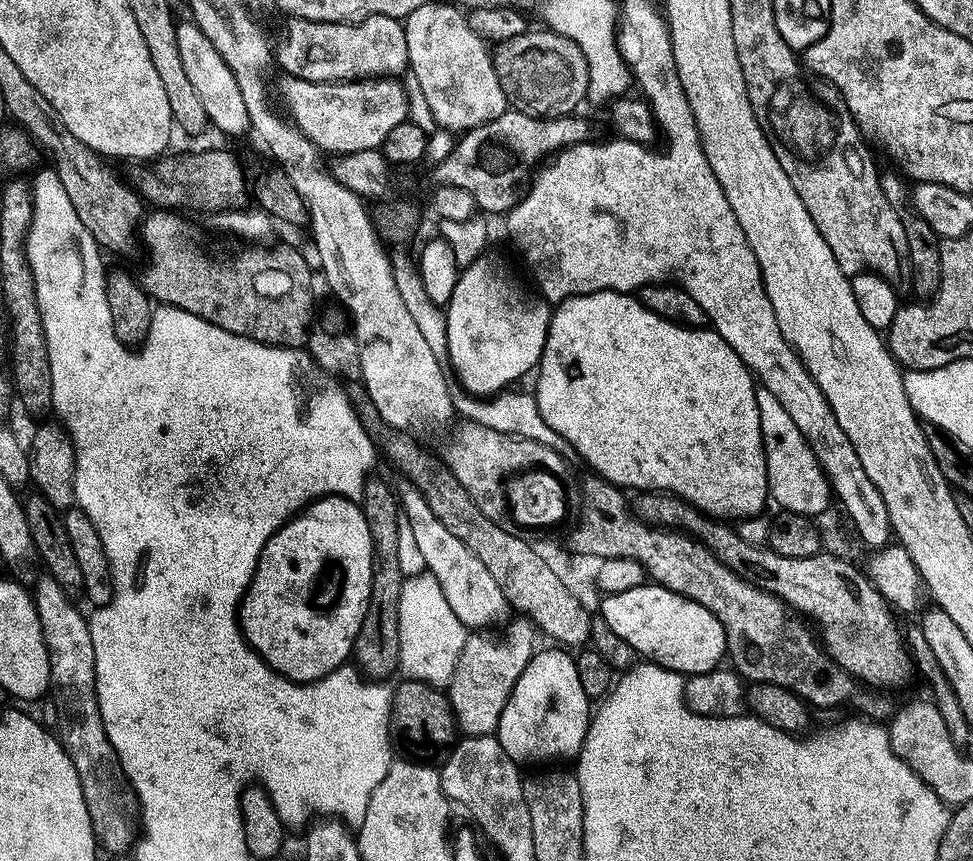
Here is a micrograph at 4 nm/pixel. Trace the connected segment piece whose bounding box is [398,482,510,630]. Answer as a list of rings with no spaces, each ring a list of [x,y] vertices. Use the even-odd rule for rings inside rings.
[[[404,482],[401,485],[398,488],[398,499],[402,515],[410,520],[411,529],[414,530],[415,539],[425,558],[427,571],[434,578],[438,578],[442,594],[446,594],[446,602],[450,602],[450,610],[458,614],[465,628],[488,630],[510,608],[502,590],[498,590],[498,582],[494,582],[490,570],[486,570],[486,566],[482,566],[482,562],[474,558],[472,551],[462,542],[458,542],[458,538],[454,538],[454,534],[450,534],[450,530],[446,530],[446,526],[438,522],[438,518],[434,518],[434,510],[430,510],[430,502],[426,502],[422,493],[410,483]]]

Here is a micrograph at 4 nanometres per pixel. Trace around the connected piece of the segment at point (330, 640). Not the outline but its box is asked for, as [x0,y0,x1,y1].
[238,496,376,684]

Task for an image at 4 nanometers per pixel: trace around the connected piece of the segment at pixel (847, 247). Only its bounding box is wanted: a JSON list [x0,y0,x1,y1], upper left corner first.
[770,78,910,285]

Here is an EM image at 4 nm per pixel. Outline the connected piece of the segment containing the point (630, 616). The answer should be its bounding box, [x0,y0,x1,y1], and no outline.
[602,586,728,677]

